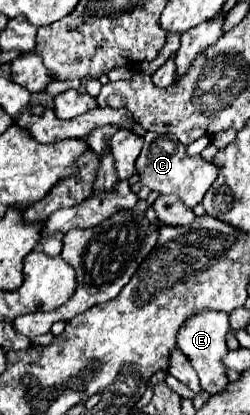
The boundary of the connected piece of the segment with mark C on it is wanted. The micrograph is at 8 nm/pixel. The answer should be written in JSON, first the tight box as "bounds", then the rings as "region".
{"bounds":[135,132,217,208],"region":[[[155,132],[145,134],[145,144],[135,162],[135,168],[141,178],[141,184],[147,186],[151,192],[173,194],[183,200],[183,204],[187,204],[189,208],[195,208],[203,200],[213,180],[217,180],[215,164],[203,160],[201,156],[187,156],[185,146],[179,144],[179,140],[175,140],[173,136],[159,136]]]}

